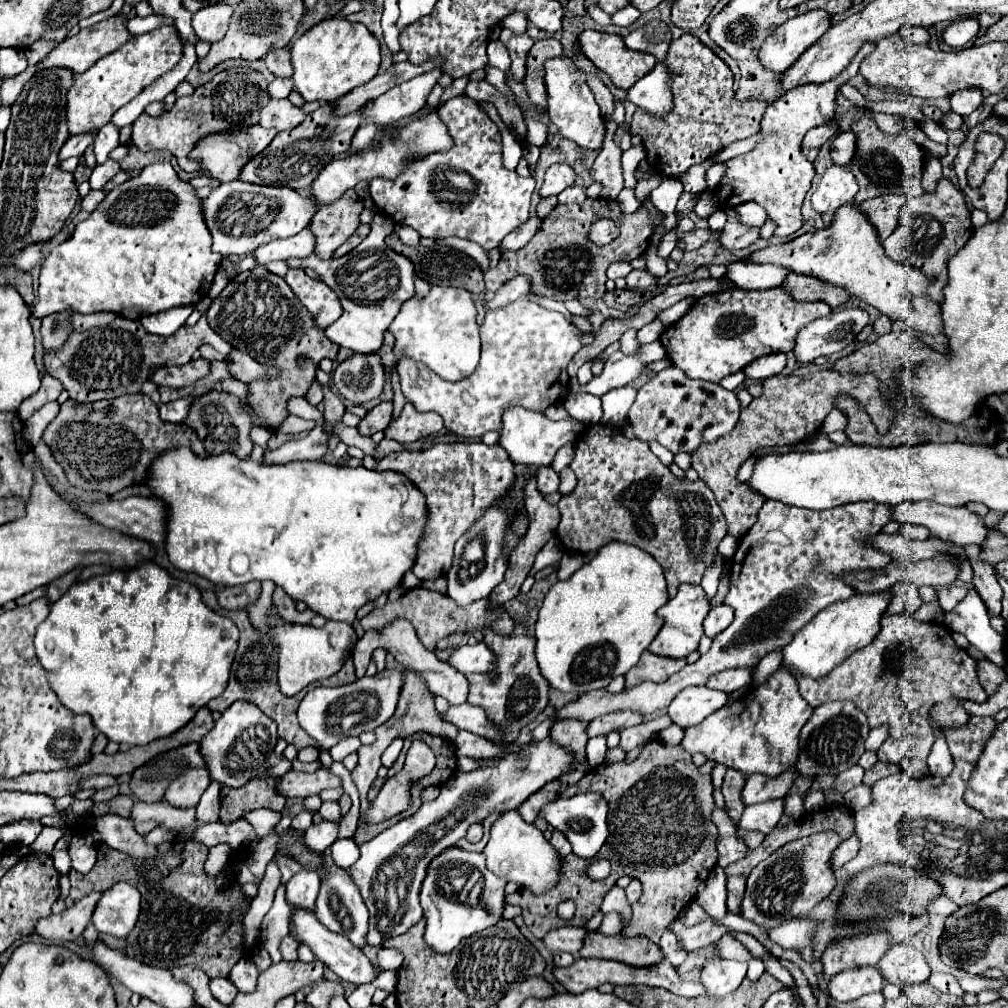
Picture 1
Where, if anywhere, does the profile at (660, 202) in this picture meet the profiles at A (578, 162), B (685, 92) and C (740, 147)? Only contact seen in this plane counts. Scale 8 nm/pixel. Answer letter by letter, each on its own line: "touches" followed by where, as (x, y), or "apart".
A: apart
B: touches (670, 176)
C: apart

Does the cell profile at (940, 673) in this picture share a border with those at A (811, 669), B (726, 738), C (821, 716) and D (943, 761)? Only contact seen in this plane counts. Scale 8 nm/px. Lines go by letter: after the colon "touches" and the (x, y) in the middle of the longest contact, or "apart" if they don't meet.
A: touches (844, 659)
B: touches (800, 693)
C: touches (853, 703)
D: touches (931, 748)

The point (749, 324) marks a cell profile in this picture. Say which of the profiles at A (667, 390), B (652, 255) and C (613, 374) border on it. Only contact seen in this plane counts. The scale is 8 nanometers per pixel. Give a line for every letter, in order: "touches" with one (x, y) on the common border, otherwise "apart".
A: touches (694, 378)
B: apart
C: touches (663, 347)

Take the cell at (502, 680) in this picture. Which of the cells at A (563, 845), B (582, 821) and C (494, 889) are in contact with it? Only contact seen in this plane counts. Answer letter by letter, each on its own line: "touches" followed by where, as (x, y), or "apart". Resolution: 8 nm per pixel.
A: apart
B: apart
C: apart

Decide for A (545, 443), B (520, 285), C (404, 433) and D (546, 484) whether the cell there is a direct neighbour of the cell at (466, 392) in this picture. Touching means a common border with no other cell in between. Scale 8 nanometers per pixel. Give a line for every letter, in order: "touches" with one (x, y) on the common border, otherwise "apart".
A: touches (515, 406)
B: touches (505, 304)
C: touches (427, 412)
D: apart

